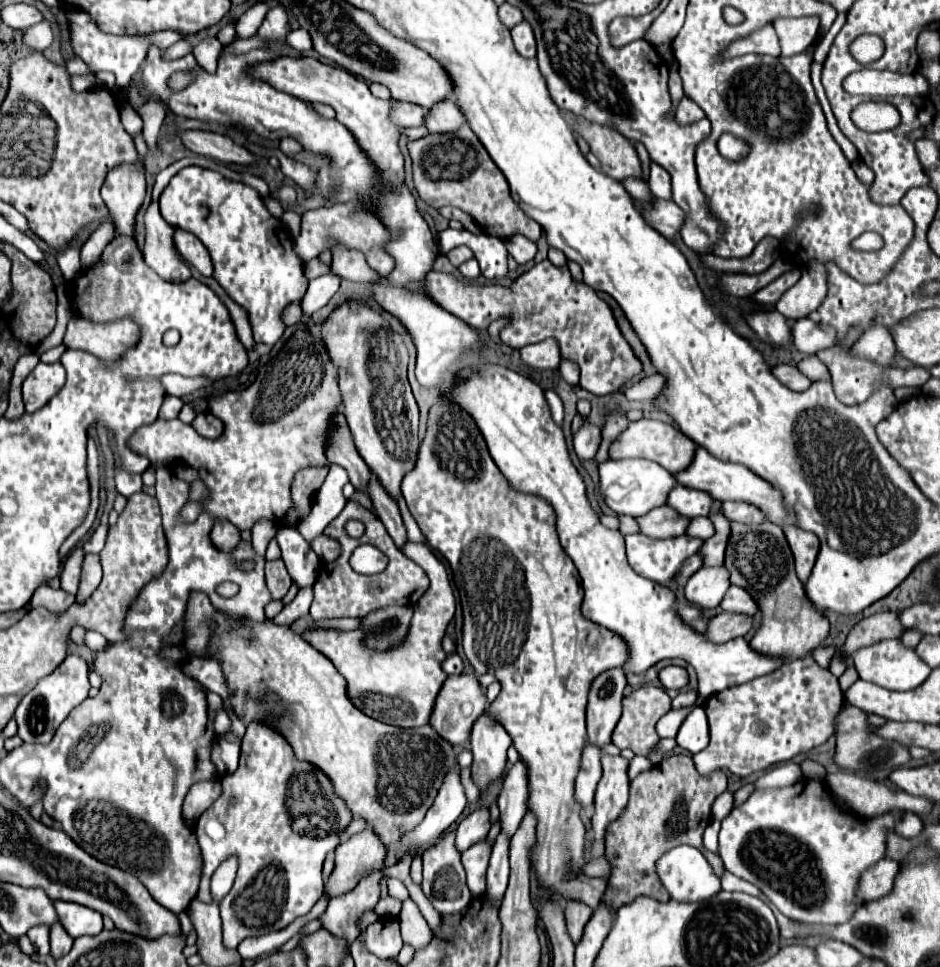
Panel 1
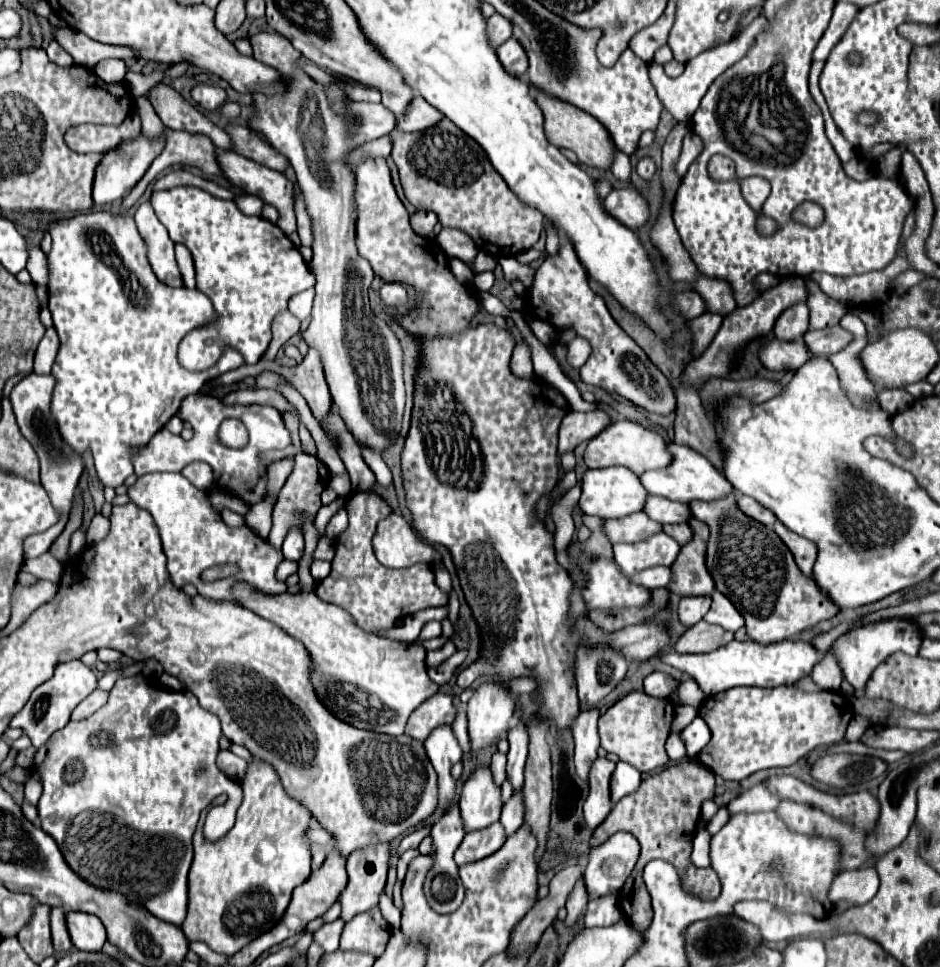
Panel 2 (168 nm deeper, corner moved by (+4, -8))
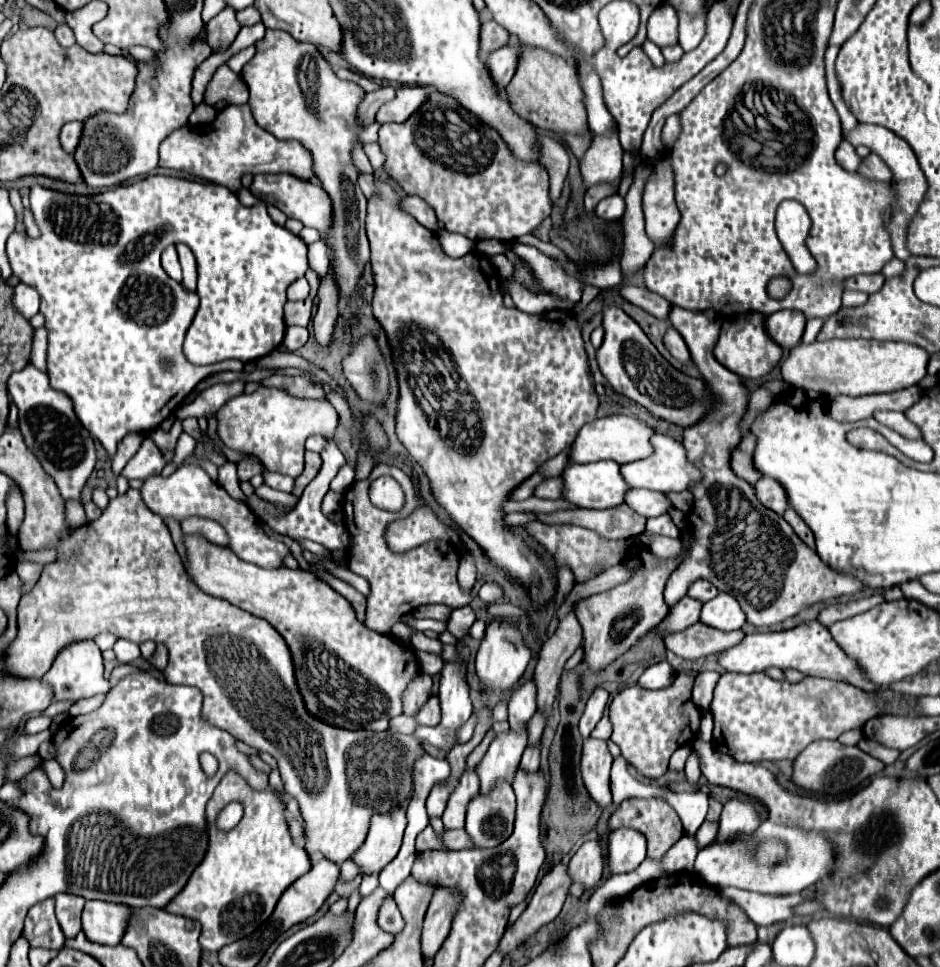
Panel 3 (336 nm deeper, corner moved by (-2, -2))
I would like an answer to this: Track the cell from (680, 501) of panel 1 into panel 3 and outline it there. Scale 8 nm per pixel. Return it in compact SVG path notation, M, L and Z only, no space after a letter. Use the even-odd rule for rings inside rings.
M628 489L628 493L624 495L624 503L642 517L658 517L660 513L666 513L672 505L664 497L664 493L648 489Z

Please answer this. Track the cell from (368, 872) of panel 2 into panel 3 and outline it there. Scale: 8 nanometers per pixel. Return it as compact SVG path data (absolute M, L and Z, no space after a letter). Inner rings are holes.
M394 807L384 815L370 819L370 829L364 845L354 853L354 861L362 873L378 873L388 861L392 861L402 845L406 829L406 807Z

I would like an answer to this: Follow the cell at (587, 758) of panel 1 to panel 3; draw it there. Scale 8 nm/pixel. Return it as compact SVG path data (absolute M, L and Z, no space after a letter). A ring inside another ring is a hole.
M596 689L588 703L586 703L586 709L584 709L584 715L580 719L580 733L582 737L590 737L592 729L596 727L596 723L600 721L604 709L606 709L606 703L608 703L608 691L606 689Z

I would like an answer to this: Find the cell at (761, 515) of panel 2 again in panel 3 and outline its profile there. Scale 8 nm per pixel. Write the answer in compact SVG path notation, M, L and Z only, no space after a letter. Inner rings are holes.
M762 477L754 487L756 487L756 493L758 493L760 501L762 501L768 509L772 509L772 511L776 511L776 513L780 513L780 515L788 509L788 495L786 495L784 487L782 487L776 479Z

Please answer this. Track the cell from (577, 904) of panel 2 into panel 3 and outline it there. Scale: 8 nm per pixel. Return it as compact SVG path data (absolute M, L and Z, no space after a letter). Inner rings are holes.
M586 841L582 847L574 853L570 859L570 877L574 881L580 881L586 885L586 889L592 889L604 871L604 853L600 847L600 841Z

